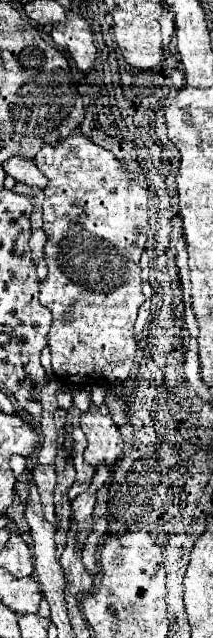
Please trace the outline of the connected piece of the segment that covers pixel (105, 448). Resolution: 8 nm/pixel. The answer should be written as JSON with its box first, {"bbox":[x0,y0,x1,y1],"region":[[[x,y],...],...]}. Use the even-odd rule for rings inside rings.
{"bbox":[79,404,123,466],"region":[[[91,404],[89,410],[81,414],[79,426],[89,440],[89,446],[83,454],[85,462],[91,466],[99,466],[101,462],[113,466],[123,450],[123,438],[119,428],[113,424],[107,406]]]}

